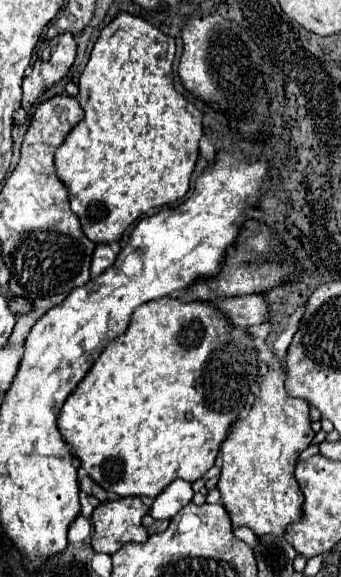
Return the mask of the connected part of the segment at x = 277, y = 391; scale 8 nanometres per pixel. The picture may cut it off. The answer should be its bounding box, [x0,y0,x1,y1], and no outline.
[217,357,315,537]

